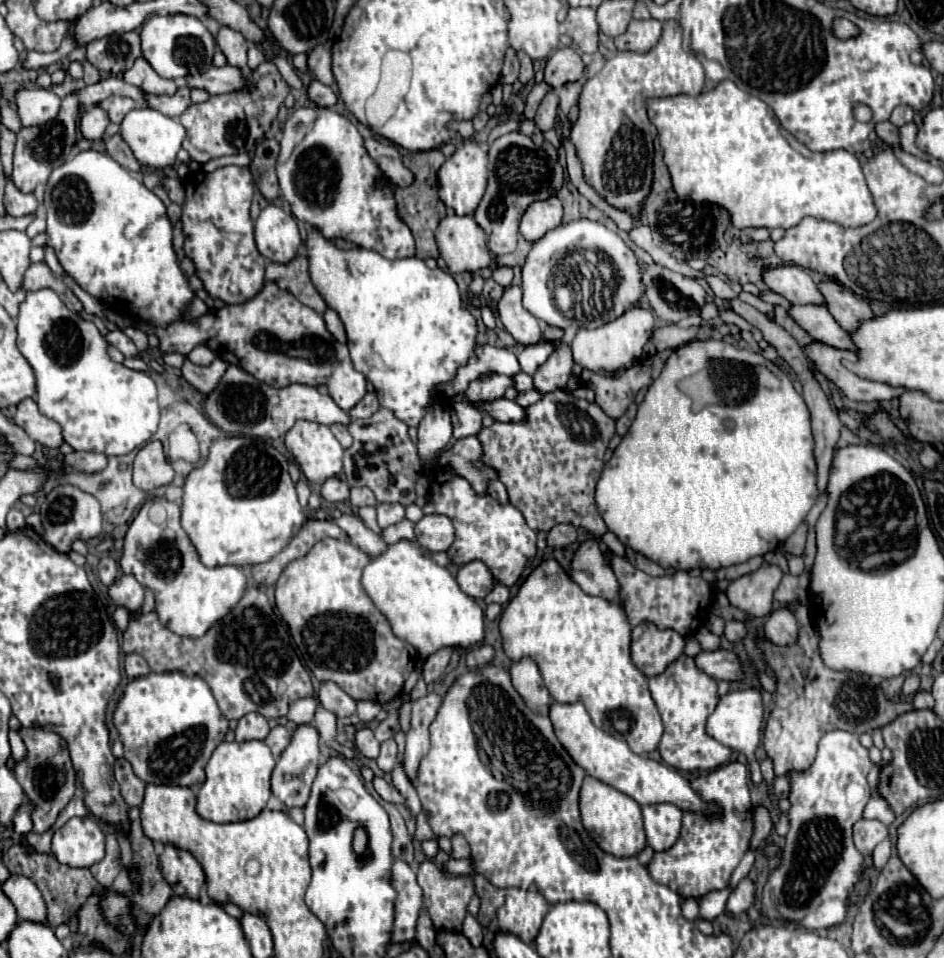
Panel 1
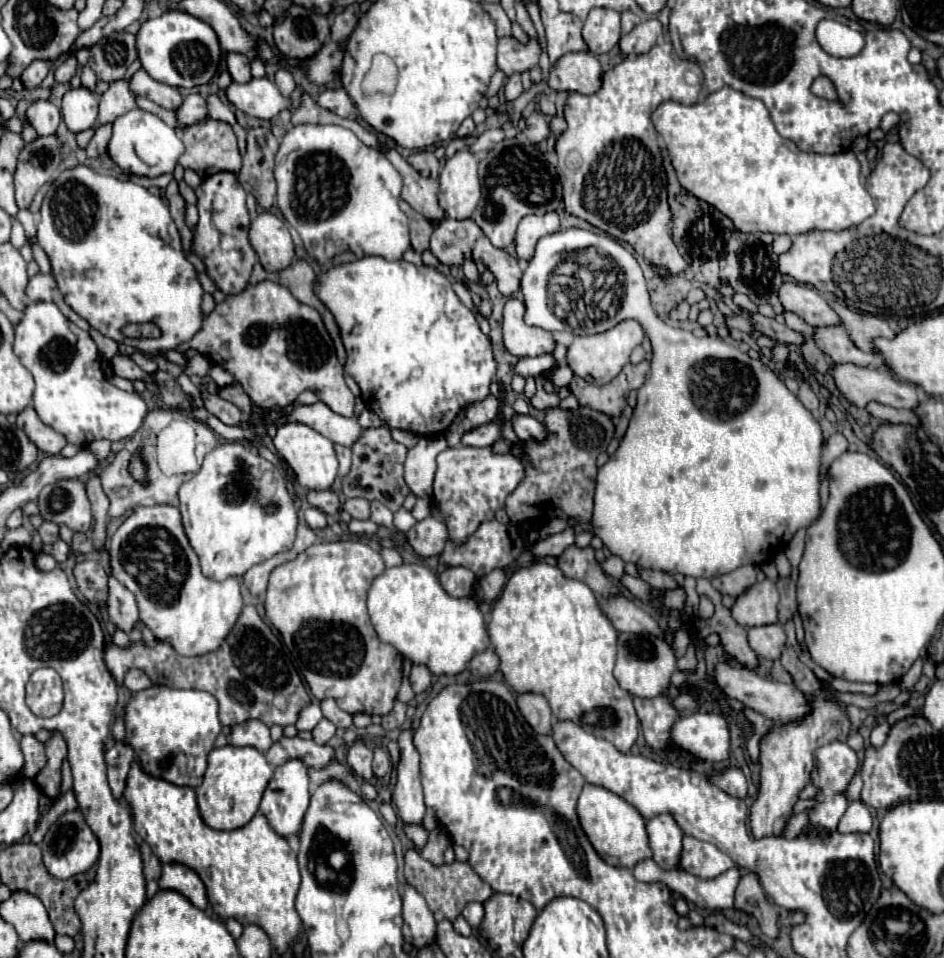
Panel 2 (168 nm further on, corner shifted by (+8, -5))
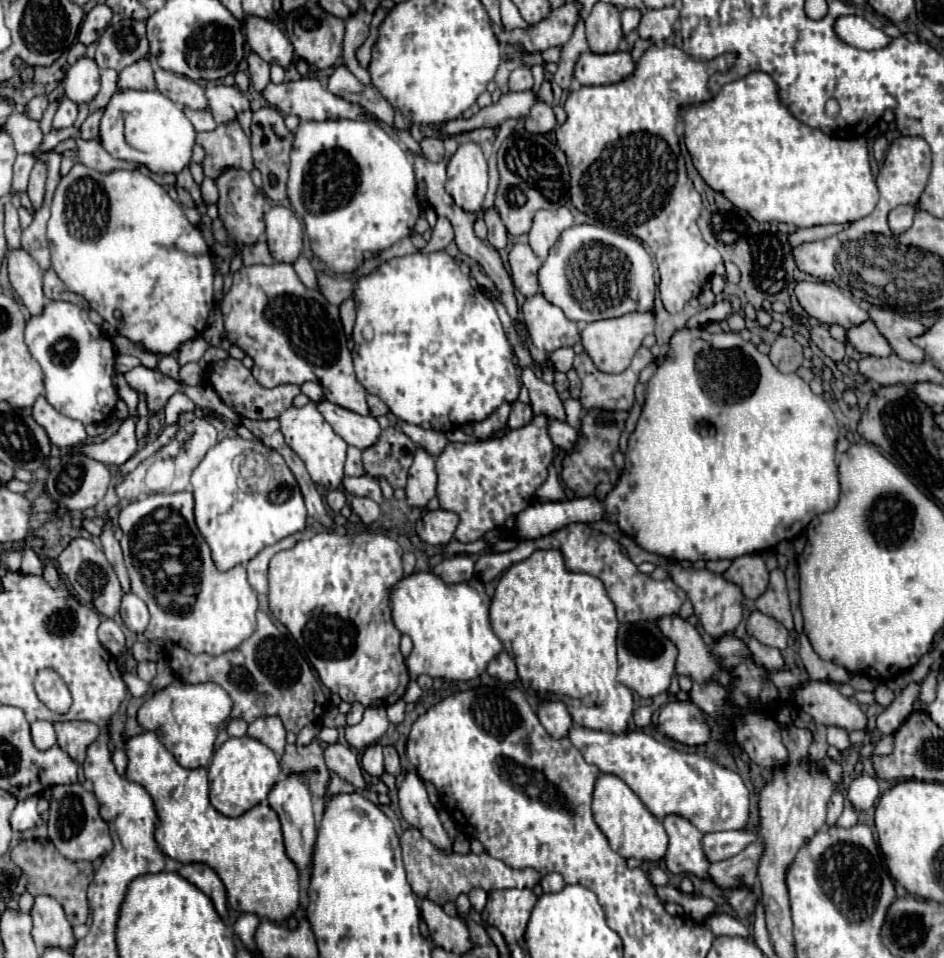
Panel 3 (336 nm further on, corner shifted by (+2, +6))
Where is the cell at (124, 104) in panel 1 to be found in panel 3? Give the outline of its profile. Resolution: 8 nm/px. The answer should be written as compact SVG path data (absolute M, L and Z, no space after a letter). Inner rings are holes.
M141 59L125 67L119 73L119 89L145 89L145 91L157 89L153 77L153 63L149 59Z

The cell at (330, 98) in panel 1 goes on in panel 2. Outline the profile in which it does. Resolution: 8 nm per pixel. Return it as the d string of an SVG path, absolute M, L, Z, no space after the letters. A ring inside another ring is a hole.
M335 88L335 90L323 90L319 96L317 96L317 104L321 108L327 108L343 118L353 118L355 114L355 108L353 108L353 102L351 98L347 96L347 92L343 88Z

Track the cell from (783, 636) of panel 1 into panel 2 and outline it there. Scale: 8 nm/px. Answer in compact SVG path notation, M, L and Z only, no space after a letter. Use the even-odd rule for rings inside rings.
M765 624L759 628L749 628L749 646L767 660L777 660L785 648L785 630L781 624Z

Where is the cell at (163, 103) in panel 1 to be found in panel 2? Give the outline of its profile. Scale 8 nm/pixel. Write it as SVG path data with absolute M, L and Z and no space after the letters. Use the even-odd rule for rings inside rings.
M187 94L183 98L183 104L175 110L175 116L185 126L197 124L199 120L205 120L207 118L207 108L205 108L203 96L199 96L199 94Z

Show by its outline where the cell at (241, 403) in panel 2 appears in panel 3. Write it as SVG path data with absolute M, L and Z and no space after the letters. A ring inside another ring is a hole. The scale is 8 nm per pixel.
M227 357L223 361L217 361L209 371L207 371L207 383L215 389L215 393L221 397L221 401L231 407L237 415L247 417L247 419L275 419L279 417L285 409L291 407L293 397L299 393L297 385L285 383L285 385L277 385L273 389L265 389L261 387L255 377L249 373L247 367L243 367L243 363L239 359Z

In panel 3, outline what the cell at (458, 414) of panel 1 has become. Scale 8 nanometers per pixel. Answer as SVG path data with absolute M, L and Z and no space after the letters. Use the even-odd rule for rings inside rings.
M515 401L511 403L511 415L509 415L509 429L521 429L531 421L531 405Z

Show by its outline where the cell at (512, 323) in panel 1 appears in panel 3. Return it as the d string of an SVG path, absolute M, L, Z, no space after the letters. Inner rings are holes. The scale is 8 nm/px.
M541 293L527 299L521 311L525 325L529 325L529 339L537 349L551 353L559 347L573 347L581 341L577 323L569 321L563 311L549 303Z

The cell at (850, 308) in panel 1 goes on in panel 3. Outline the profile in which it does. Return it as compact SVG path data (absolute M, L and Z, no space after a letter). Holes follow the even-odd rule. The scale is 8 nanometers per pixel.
M873 307L869 315L875 321L875 325L881 329L881 333L885 333L885 339L891 343L893 351L901 359L911 363L925 361L925 351L911 341L913 337L919 337L927 331L925 325L921 325L919 321L901 317L891 309L881 309L881 307Z

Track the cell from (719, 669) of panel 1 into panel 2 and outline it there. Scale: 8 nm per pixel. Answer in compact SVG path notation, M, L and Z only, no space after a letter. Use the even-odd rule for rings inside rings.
M719 662L713 670L715 674L715 684L729 696L735 698L739 702L743 702L747 708L767 716L773 720L773 724L781 724L781 722L793 722L793 720L801 720L809 710L809 700L793 686L793 684L781 684L781 682L773 682L769 678L761 678L757 672L745 668L745 666L737 666L733 662Z

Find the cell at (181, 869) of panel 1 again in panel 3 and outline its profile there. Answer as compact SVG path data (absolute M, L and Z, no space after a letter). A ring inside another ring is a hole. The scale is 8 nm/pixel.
M189 863L189 865L183 865L179 869L179 875L185 877L189 883L193 883L195 887L199 887L215 905L217 913L221 919L227 919L227 893L225 893L225 885L223 881L219 879L219 875L203 865L203 863Z

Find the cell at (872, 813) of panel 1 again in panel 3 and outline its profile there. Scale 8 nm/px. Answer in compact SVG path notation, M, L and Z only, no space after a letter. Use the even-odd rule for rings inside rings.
M845 805L841 817L835 821L835 827L853 827L857 823L857 811L851 805Z

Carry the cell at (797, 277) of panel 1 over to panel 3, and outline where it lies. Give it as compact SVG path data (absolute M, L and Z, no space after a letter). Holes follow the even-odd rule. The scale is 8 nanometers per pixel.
M803 281L797 285L795 295L801 307L807 313L815 311L817 321L823 325L839 323L841 327L851 329L869 319L867 311L863 311L859 305L853 305L849 297L841 297L837 285L831 287L825 281Z

